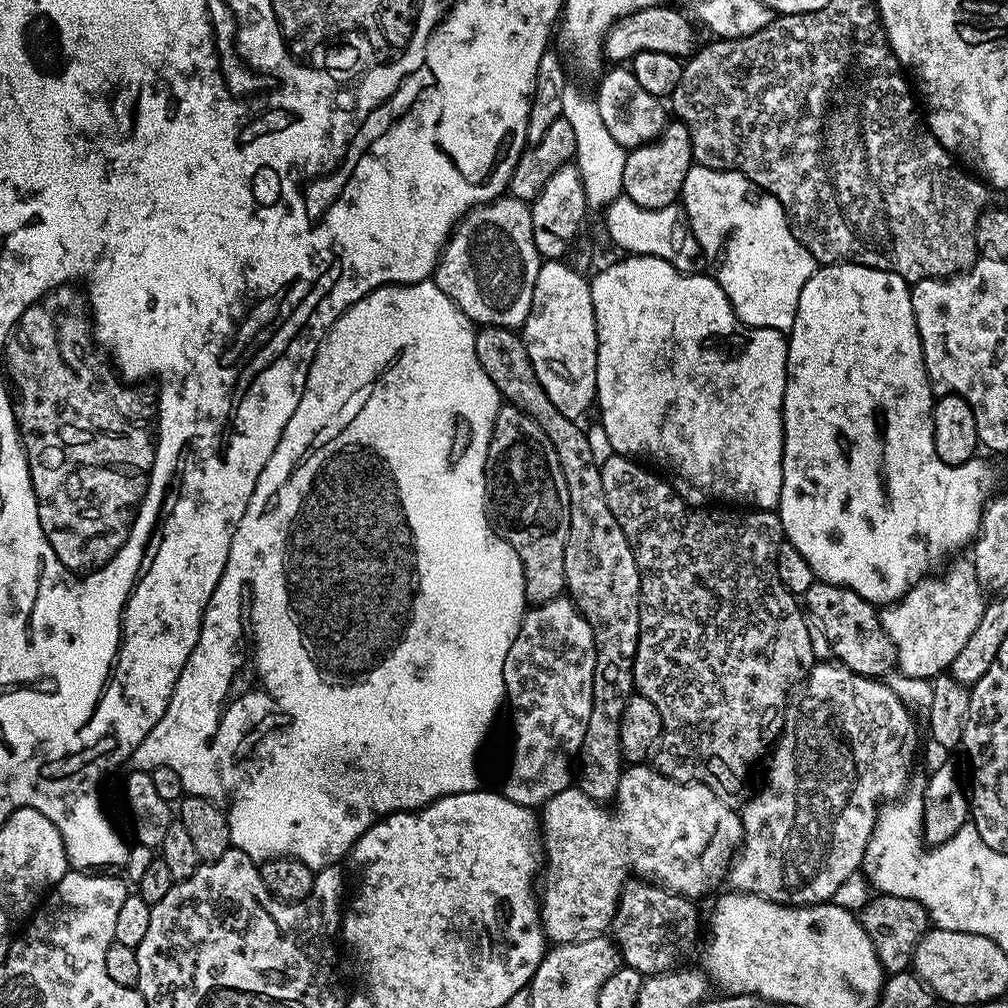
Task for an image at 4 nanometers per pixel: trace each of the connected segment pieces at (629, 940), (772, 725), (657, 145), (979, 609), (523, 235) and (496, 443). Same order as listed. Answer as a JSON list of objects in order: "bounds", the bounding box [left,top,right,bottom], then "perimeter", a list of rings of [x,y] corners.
[{"bounds":[610,878,696,978],"perimeter":[[[643,878],[629,879],[627,883],[625,883],[623,890],[620,891],[620,901],[616,903],[616,913],[614,914],[614,918],[612,919],[610,925],[611,935],[615,939],[617,948],[620,949],[621,961],[623,961],[623,963],[627,965],[627,967],[638,970],[640,972],[640,975],[645,978],[650,976],[657,976],[659,972],[673,971],[673,969],[675,969],[677,965],[679,965],[676,963],[678,963],[679,960],[682,959],[683,956],[686,955],[687,952],[690,951],[691,948],[696,944],[696,908],[692,904],[695,903],[693,903],[693,901],[689,899],[689,897],[679,895],[675,892],[670,892],[668,891],[668,889],[660,887],[660,885],[655,882],[649,882]]]},{"bounds":[600,454,817,798],"perimeter":[[[608,454],[608,457],[606,457],[606,458],[605,458],[605,457],[603,457],[603,460],[602,460],[602,463],[601,463],[601,466],[600,466],[600,473],[601,473],[601,474],[602,474],[602,490],[606,490],[606,502],[607,502],[607,503],[608,503],[608,505],[609,505],[609,506],[610,506],[610,510],[611,510],[611,511],[612,511],[612,513],[613,513],[613,514],[614,514],[614,518],[615,518],[615,519],[616,519],[616,521],[617,521],[617,522],[618,522],[618,526],[622,526],[622,534],[626,534],[626,538],[627,538],[627,539],[628,539],[628,541],[629,541],[629,542],[630,542],[630,550],[631,550],[631,551],[632,551],[632,553],[633,553],[633,554],[634,554],[634,562],[635,562],[635,563],[636,563],[636,565],[637,565],[637,566],[638,566],[638,574],[639,574],[639,575],[640,575],[640,637],[639,637],[639,638],[638,638],[638,646],[637,646],[637,647],[636,647],[636,657],[635,657],[635,658],[634,658],[634,666],[633,666],[633,667],[632,667],[632,683],[633,683],[633,685],[634,685],[634,688],[635,688],[635,691],[636,691],[636,692],[637,692],[637,693],[639,693],[639,695],[642,695],[642,696],[645,696],[645,697],[646,697],[646,698],[650,698],[650,702],[654,702],[654,706],[655,706],[655,707],[656,707],[656,709],[657,709],[657,710],[658,710],[658,714],[659,714],[659,715],[660,715],[660,717],[661,717],[661,718],[662,718],[662,734],[661,734],[661,735],[660,735],[660,742],[659,742],[659,745],[658,745],[658,747],[657,747],[657,748],[656,748],[656,749],[655,749],[655,752],[654,752],[654,767],[655,767],[655,769],[656,769],[656,771],[657,771],[657,772],[660,772],[660,773],[662,773],[662,775],[664,775],[664,776],[669,776],[669,777],[670,777],[670,779],[671,779],[671,780],[677,780],[677,782],[678,782],[678,783],[680,783],[680,784],[707,784],[707,785],[708,785],[708,788],[709,788],[709,789],[710,789],[710,790],[714,790],[714,794],[715,794],[715,795],[716,795],[716,796],[718,796],[718,797],[721,797],[721,798],[724,798],[724,797],[727,797],[727,795],[726,795],[726,794],[727,794],[727,792],[728,792],[728,788],[736,788],[736,787],[738,787],[738,786],[739,786],[739,784],[740,784],[740,779],[742,779],[742,778],[743,778],[743,776],[744,776],[744,775],[746,775],[746,774],[747,774],[747,772],[748,772],[748,771],[750,771],[750,770],[751,770],[751,768],[752,768],[752,767],[754,767],[754,766],[755,766],[755,764],[756,764],[756,763],[758,763],[758,762],[759,762],[759,760],[760,760],[760,759],[761,759],[761,760],[760,760],[760,763],[761,763],[761,761],[763,761],[763,760],[764,760],[764,759],[765,759],[765,757],[767,757],[767,756],[768,756],[768,755],[769,755],[769,752],[770,752],[770,749],[771,749],[771,748],[772,748],[772,747],[773,747],[773,745],[775,745],[775,743],[776,743],[776,741],[777,741],[777,740],[779,740],[779,739],[780,739],[780,731],[782,731],[782,730],[783,730],[783,729],[784,729],[784,717],[783,717],[783,715],[784,715],[784,709],[785,709],[785,707],[786,707],[786,705],[787,705],[787,703],[788,703],[788,701],[789,701],[789,699],[790,699],[790,693],[791,693],[791,692],[792,692],[792,691],[793,691],[793,689],[795,689],[795,688],[796,688],[796,687],[797,687],[797,685],[799,685],[799,684],[800,684],[800,683],[801,683],[801,682],[803,682],[803,681],[805,681],[805,680],[807,680],[807,678],[808,678],[808,672],[809,672],[809,670],[810,670],[810,669],[811,669],[811,668],[812,668],[812,666],[813,666],[813,664],[815,664],[815,663],[817,663],[817,658],[816,658],[816,655],[815,655],[815,654],[814,654],[814,650],[813,650],[813,649],[812,649],[812,647],[811,647],[811,646],[810,646],[810,634],[809,634],[809,633],[808,633],[808,630],[809,630],[809,627],[810,627],[810,624],[809,624],[809,621],[808,621],[808,620],[807,620],[807,619],[806,619],[806,616],[805,616],[805,613],[804,613],[804,612],[803,612],[803,611],[802,611],[802,608],[801,608],[801,605],[800,605],[800,604],[799,604],[799,603],[798,603],[798,600],[797,600],[797,597],[795,597],[795,596],[793,596],[793,595],[792,595],[792,592],[791,592],[791,591],[790,591],[790,590],[786,590],[786,586],[782,586],[782,582],[781,582],[781,581],[780,581],[780,579],[779,579],[779,578],[778,578],[778,566],[777,566],[777,565],[776,565],[776,555],[777,555],[777,554],[778,554],[778,546],[779,546],[779,545],[780,545],[780,544],[783,544],[783,543],[785,543],[785,538],[784,538],[784,527],[783,527],[783,526],[782,526],[782,522],[781,522],[781,521],[780,521],[780,517],[779,517],[779,515],[777,515],[777,513],[776,513],[776,512],[775,512],[775,511],[772,511],[772,510],[728,510],[728,511],[732,511],[732,512],[723,512],[723,510],[722,510],[722,509],[720,509],[720,508],[723,508],[723,507],[720,507],[720,506],[716,506],[716,509],[714,509],[714,510],[713,510],[713,512],[707,512],[707,510],[706,510],[706,509],[704,509],[704,508],[691,508],[691,506],[690,506],[690,505],[688,505],[688,504],[687,504],[687,502],[686,502],[686,501],[684,501],[684,500],[683,500],[683,498],[682,498],[682,497],[680,497],[680,496],[679,496],[679,494],[678,494],[678,493],[676,493],[676,492],[675,492],[675,490],[674,490],[674,489],[672,489],[672,488],[671,488],[671,486],[670,486],[670,485],[668,485],[668,484],[667,484],[667,482],[666,482],[666,481],[664,481],[664,480],[663,480],[663,478],[664,478],[664,479],[665,479],[665,477],[664,477],[664,476],[663,476],[663,475],[660,475],[660,476],[661,476],[661,477],[660,477],[660,476],[655,476],[655,474],[654,474],[654,473],[652,473],[652,472],[647,472],[647,470],[648,470],[648,471],[652,471],[652,470],[649,470],[649,469],[648,469],[648,468],[647,468],[647,467],[645,467],[645,465],[644,465],[644,464],[643,464],[643,463],[640,463],[640,462],[637,462],[637,461],[636,461],[636,460],[635,460],[635,459],[632,459],[632,458],[629,458],[629,457],[626,457],[626,456],[617,456],[617,455],[615,455],[615,454]]]},{"bounds":[622,123,694,208],"perimeter":[[[665,123],[664,129],[660,131],[660,136],[652,140],[649,144],[643,144],[631,149],[626,158],[626,166],[622,173],[623,195],[630,198],[630,202],[638,202],[638,206],[643,208],[661,208],[677,203],[681,199],[686,182],[686,174],[694,167],[692,158],[692,135],[690,130],[682,123]]]},{"bounds":[879,559,986,680],"perimeter":[[[971,559],[955,560],[943,569],[941,576],[929,575],[902,599],[879,609],[882,630],[894,642],[896,668],[901,676],[932,680],[947,673],[970,634],[978,629],[986,607],[986,592],[978,582]]]},{"bounds":[434,194,542,330],"perimeter":[[[505,194],[488,204],[479,204],[477,208],[471,208],[460,219],[459,224],[453,228],[448,243],[444,245],[439,262],[436,263],[434,284],[442,290],[446,298],[452,300],[461,317],[467,318],[473,325],[520,330],[530,314],[534,282],[538,278],[541,263],[542,257],[534,246],[531,207],[525,201]]]},{"bounds":[486,403,570,605],"perimeter":[[[510,403],[495,417],[492,441],[486,450],[486,512],[492,527],[508,541],[524,567],[524,599],[529,605],[545,604],[565,591],[566,542],[570,534],[570,494],[562,466],[550,438],[534,418]]]}]

